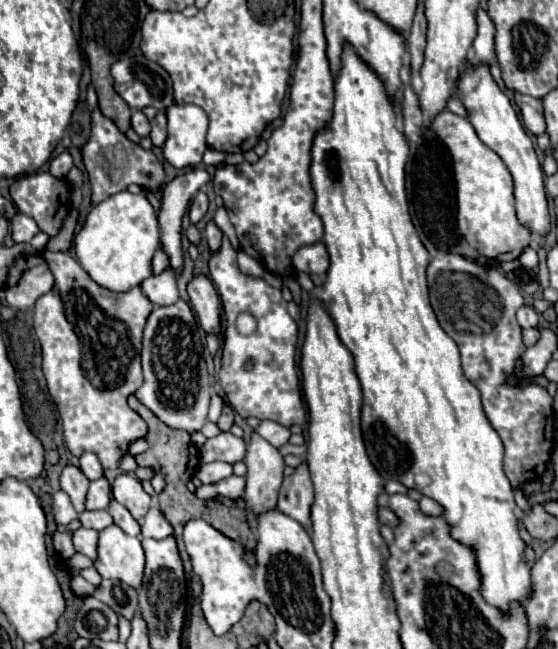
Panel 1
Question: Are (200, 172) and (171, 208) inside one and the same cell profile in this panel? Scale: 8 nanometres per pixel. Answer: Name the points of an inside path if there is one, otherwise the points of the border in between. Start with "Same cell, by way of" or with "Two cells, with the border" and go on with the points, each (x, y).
Same cell, by way of (187, 191)

